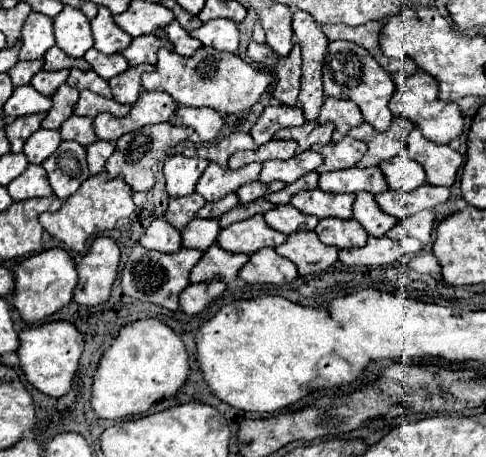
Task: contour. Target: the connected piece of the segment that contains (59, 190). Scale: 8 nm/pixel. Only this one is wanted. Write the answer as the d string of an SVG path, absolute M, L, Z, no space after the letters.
M60 142L58 150L42 164L54 194L60 200L72 196L80 184L90 176L86 164L86 150L78 142Z

